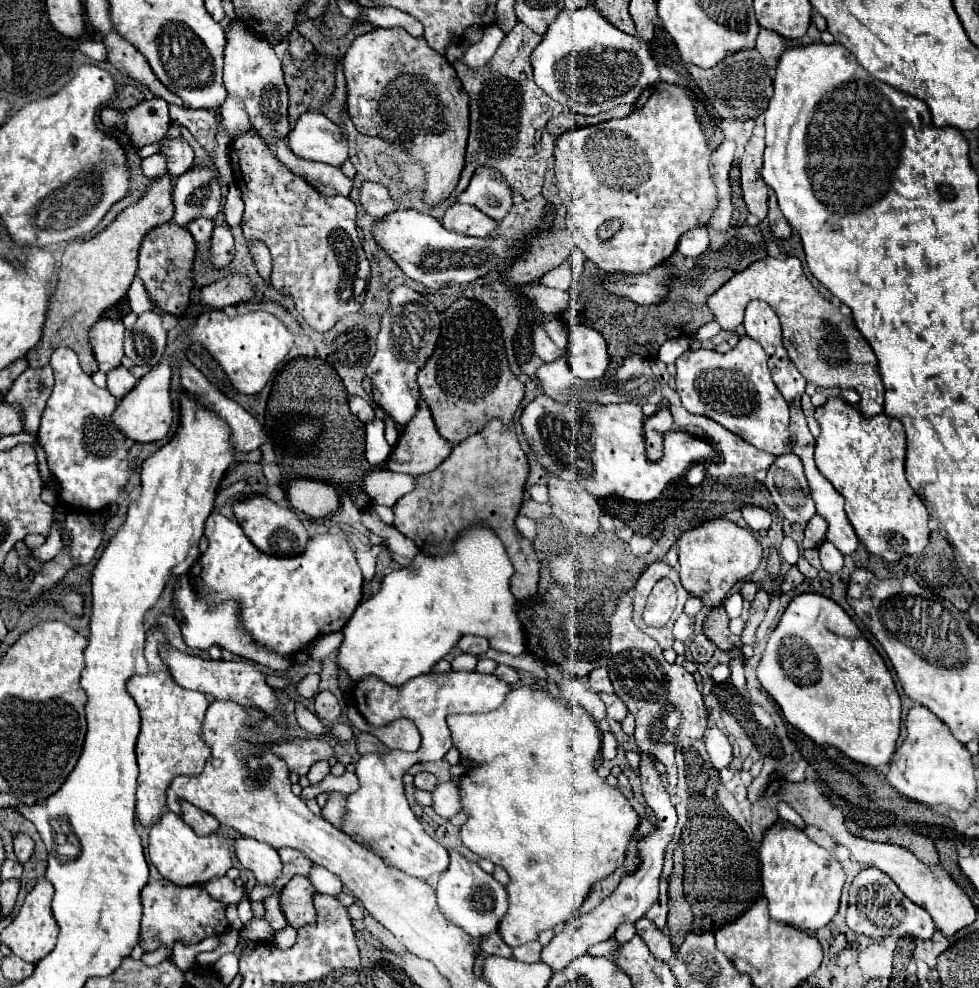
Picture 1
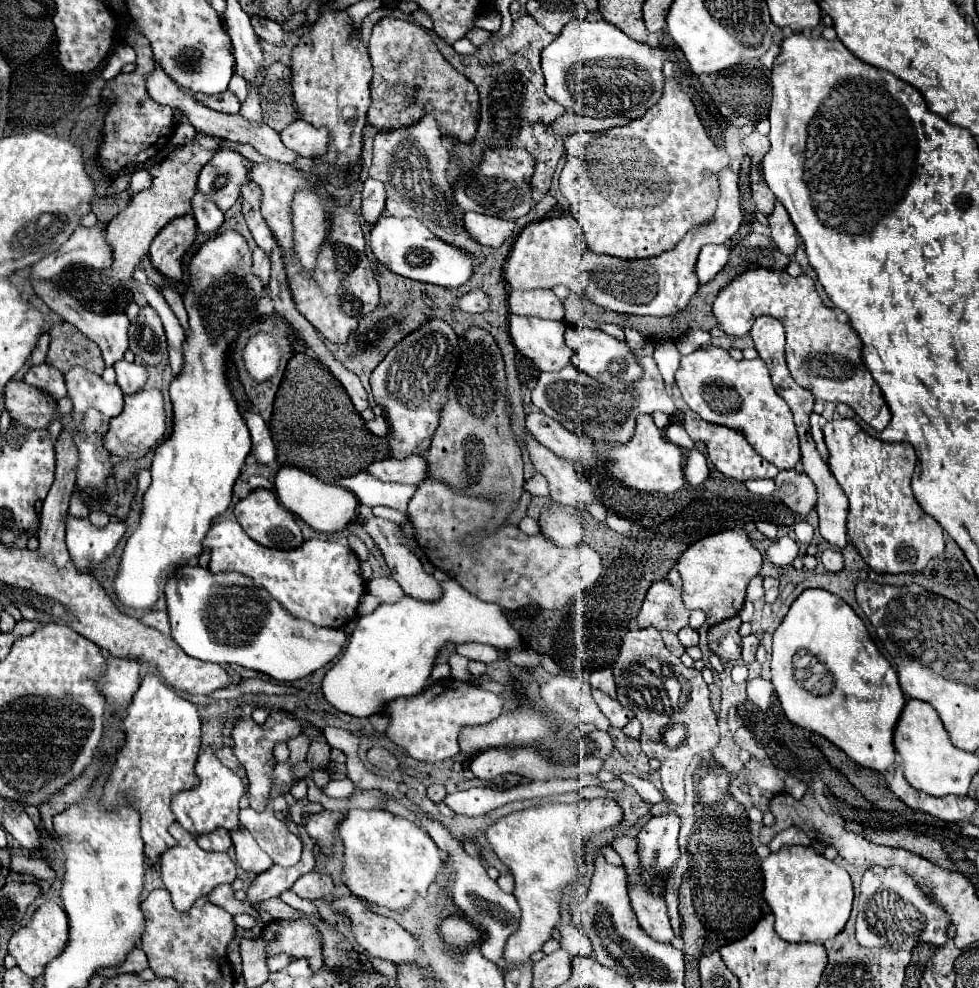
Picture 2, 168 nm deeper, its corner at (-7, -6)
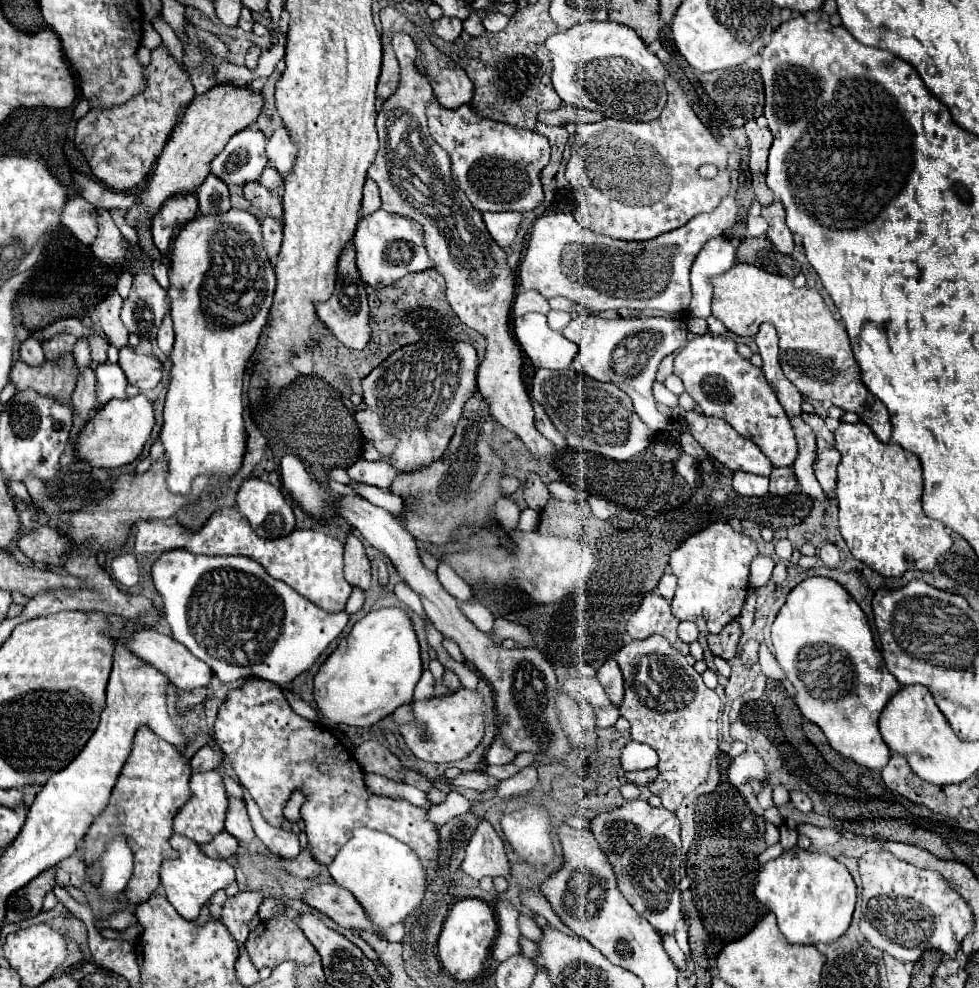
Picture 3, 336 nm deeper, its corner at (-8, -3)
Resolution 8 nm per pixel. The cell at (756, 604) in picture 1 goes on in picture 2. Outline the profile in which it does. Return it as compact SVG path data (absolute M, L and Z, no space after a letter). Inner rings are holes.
M755 635L743 637L743 655L741 655L741 659L743 659L745 663L753 663L753 661L755 661L757 645L759 645L759 639L757 639Z

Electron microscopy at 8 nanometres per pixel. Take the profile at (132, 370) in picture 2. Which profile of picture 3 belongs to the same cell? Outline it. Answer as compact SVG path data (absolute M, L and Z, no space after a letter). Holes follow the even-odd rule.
M132 348L120 350L120 368L124 370L128 382L140 390L150 390L162 380L162 364L152 356L134 352Z

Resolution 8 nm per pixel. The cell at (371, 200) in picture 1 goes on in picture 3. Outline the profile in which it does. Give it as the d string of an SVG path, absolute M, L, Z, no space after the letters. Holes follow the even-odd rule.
M366 178L364 184L364 200L362 200L362 216L370 216L380 208L380 194L374 180Z

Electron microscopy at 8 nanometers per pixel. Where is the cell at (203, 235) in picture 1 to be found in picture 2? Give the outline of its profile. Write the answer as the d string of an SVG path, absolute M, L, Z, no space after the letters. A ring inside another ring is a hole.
M195 193L193 197L193 217L197 221L197 227L209 235L217 233L223 225L223 211L215 205L213 199L203 193Z

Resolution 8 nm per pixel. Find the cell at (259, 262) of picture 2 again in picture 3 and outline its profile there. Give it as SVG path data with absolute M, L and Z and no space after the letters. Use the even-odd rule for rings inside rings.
M266 218L262 222L262 238L264 238L264 250L266 254L278 254L282 244L282 224L274 218Z

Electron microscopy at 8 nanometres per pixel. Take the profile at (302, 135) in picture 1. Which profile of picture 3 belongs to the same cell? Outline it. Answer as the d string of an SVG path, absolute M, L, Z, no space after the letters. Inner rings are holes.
M284 126L278 128L270 136L270 140L266 144L266 156L270 162L274 162L274 168L280 174L286 174L292 170L294 158L296 158L296 148L294 148L294 142L290 138L290 132Z

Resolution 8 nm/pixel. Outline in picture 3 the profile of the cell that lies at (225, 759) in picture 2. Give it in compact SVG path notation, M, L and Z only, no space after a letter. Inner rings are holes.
M202 746L194 758L190 760L190 766L194 772L200 772L200 770L216 770L224 760L224 754L218 750L218 748L212 748L212 746Z

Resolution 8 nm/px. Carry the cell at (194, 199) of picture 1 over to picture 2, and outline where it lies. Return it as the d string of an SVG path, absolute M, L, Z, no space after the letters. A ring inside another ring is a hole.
M219 149L215 157L203 167L197 187L201 193L213 197L213 201L217 201L223 211L227 211L237 201L241 187L251 183L251 167L253 163L239 151Z

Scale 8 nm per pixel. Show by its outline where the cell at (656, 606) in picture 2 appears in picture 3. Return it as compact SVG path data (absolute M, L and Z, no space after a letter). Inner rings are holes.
M650 592L628 620L626 632L636 640L644 640L652 634L662 634L676 650L680 650L686 656L690 650L688 644L684 644L676 634L678 624L680 620L674 618L674 614L670 612L670 600L656 592Z

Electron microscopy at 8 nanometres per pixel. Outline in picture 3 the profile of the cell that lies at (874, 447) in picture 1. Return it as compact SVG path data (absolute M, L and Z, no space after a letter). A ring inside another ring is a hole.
M846 424L834 430L836 450L842 460L838 464L836 500L840 506L840 534L844 536L854 558L862 560L882 576L902 576L906 570L932 570L936 558L952 546L952 538L942 522L934 522L922 512L922 468L916 454L906 452L896 442L880 442L864 424Z

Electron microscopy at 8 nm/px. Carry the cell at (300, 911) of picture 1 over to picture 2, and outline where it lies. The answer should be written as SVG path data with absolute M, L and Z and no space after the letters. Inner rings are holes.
M305 919L269 923L263 927L261 939L267 943L267 957L285 953L295 959L307 959L313 971L319 971L323 967L321 935L317 933L317 927L309 925Z

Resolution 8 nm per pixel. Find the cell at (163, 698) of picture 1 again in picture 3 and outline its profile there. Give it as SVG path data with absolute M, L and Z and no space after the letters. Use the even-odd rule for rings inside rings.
M142 726L134 738L132 752L118 776L106 810L98 814L86 832L82 850L86 864L92 864L98 858L98 854L104 850L104 844L114 834L122 832L128 836L128 844L134 852L134 874L126 886L126 898L132 904L140 904L150 898L160 882L158 870L162 860L174 858L174 850L168 844L172 836L172 816L190 798L190 776L190 758L184 754L184 748L168 744L166 740L158 738L158 734L154 734L148 726Z

